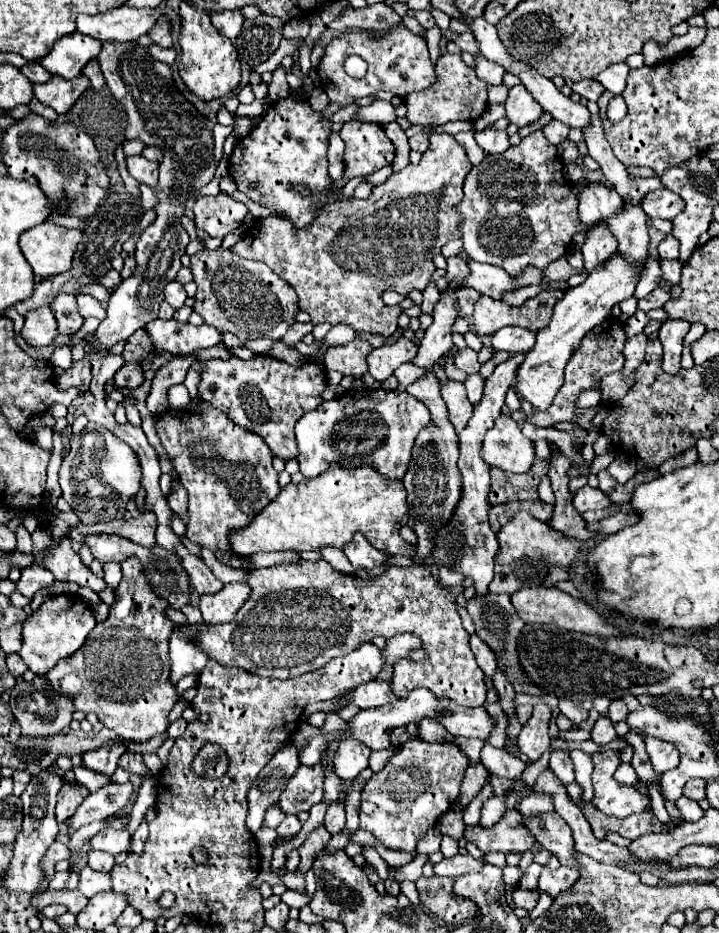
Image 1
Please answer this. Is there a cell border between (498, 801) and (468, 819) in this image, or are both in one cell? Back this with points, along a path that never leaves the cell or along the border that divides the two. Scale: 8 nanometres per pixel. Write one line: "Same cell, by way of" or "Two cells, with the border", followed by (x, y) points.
Two cells, with the border (479, 825), (482, 806), (484, 805), (484, 802), (487, 802), (488, 798), (491, 798), (493, 795)

